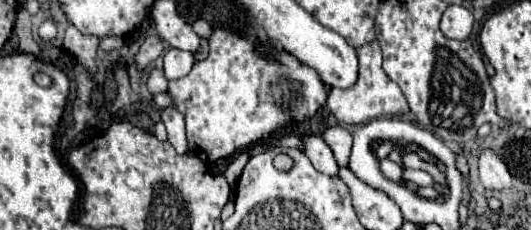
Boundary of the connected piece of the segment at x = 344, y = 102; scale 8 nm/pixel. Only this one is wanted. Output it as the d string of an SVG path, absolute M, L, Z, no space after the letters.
M374 39L358 49L358 61L360 61L360 71L358 71L358 83L356 87L350 87L348 91L332 89L328 95L328 109L344 123L366 123L368 119L382 117L382 115L396 115L396 113L406 113L408 103L396 83L390 81L390 77L382 69L382 49L380 43Z

